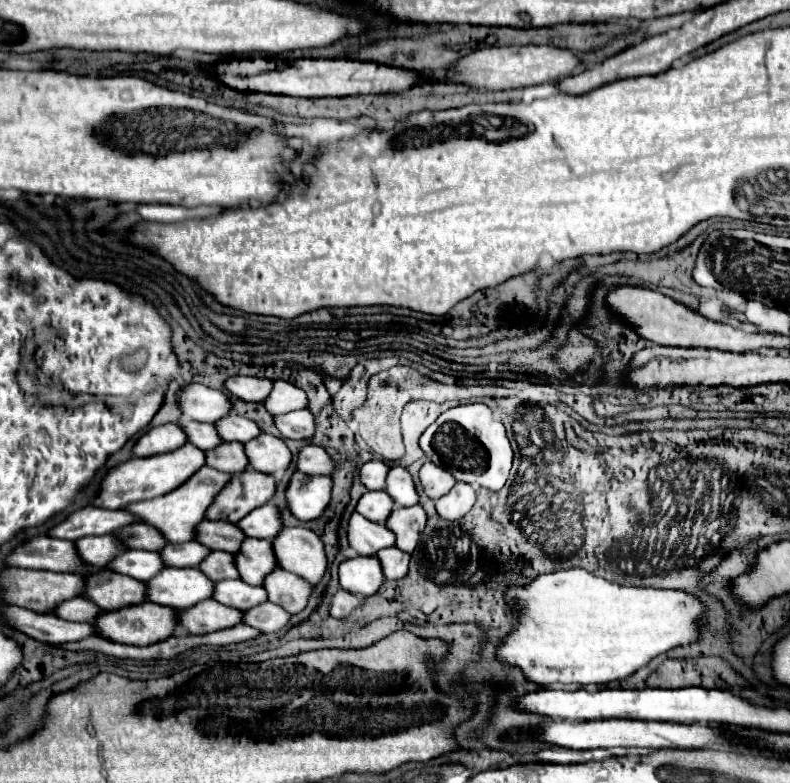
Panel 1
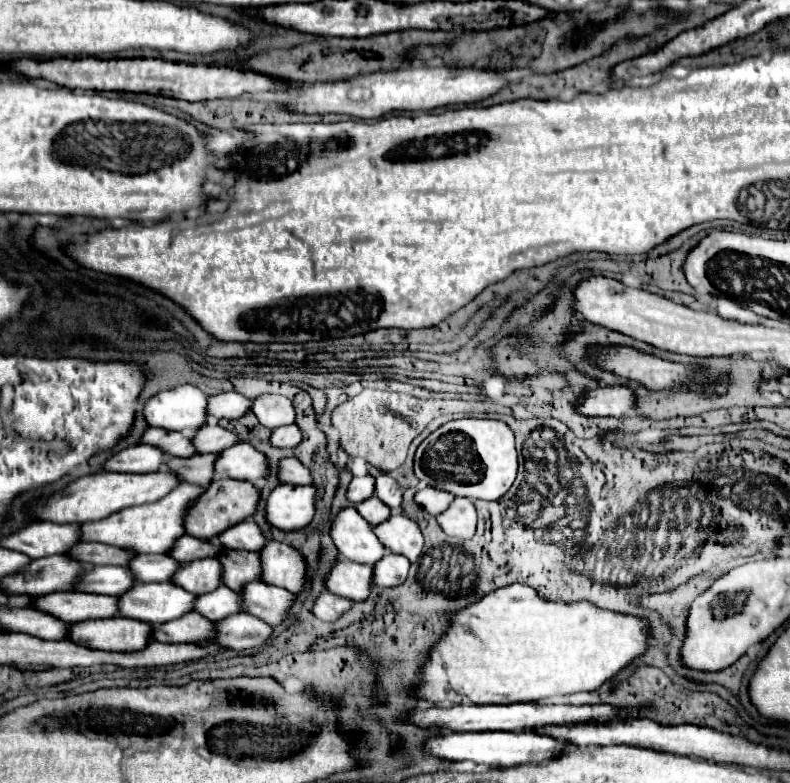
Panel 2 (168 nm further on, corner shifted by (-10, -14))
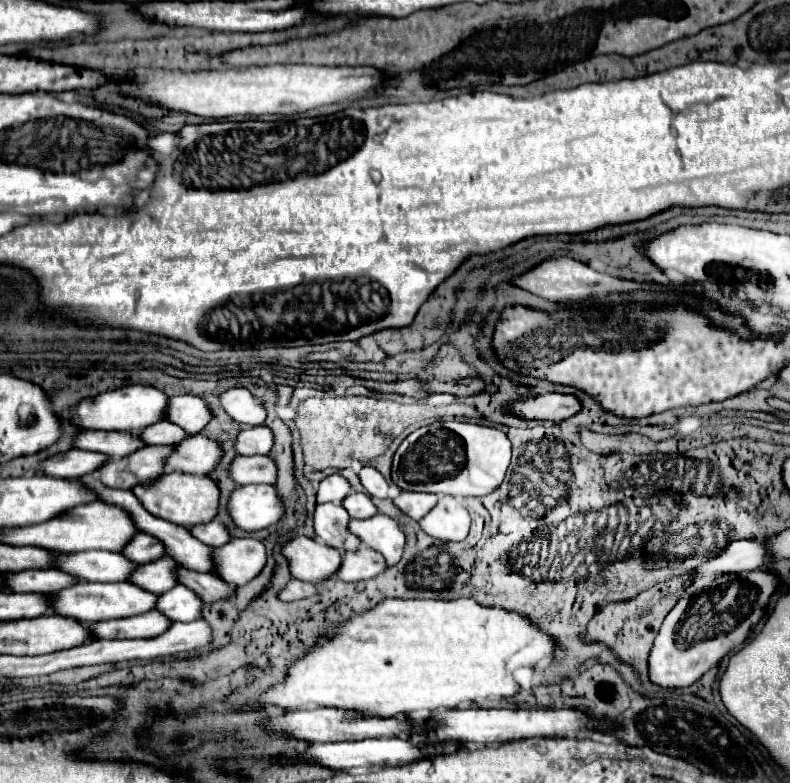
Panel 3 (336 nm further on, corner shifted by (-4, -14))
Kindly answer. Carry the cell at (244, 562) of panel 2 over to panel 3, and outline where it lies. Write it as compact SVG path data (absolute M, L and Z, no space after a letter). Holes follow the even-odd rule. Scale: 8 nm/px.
M87 473L87 475L79 477L79 483L83 483L85 487L89 487L91 491L95 491L97 497L99 497L103 503L115 505L115 507L123 509L123 511L131 517L133 525L135 525L141 533L147 533L147 535L159 539L159 541L163 543L163 547L165 547L165 555L167 555L167 557L173 557L179 565L191 567L193 571L203 571L203 573L211 573L211 571L213 571L213 563L211 563L211 547L207 547L205 543L199 543L195 537L187 535L187 529L185 529L185 527L175 525L175 523L169 523L169 521L159 519L159 517L151 515L149 511L145 511L145 507L135 499L135 495L133 495L131 491L119 491L119 489L105 487L105 485L99 481L99 477L93 475L93 473Z

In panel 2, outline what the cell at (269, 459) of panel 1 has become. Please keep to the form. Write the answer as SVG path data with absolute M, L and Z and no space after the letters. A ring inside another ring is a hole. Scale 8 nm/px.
M249 443L229 447L229 451L221 453L217 459L217 477L251 481L257 487L265 487L269 473L271 467L267 457Z

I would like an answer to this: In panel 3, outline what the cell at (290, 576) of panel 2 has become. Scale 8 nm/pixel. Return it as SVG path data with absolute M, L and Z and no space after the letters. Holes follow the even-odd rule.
M231 539L211 553L211 561L215 563L213 573L231 585L247 583L259 575L265 559L265 547L257 539Z

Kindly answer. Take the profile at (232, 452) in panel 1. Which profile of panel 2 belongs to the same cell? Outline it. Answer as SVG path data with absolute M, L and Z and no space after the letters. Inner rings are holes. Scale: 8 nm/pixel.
M193 455L193 459L171 457L167 469L177 471L177 475L189 483L201 483L203 487L209 487L215 479L215 461L217 455Z

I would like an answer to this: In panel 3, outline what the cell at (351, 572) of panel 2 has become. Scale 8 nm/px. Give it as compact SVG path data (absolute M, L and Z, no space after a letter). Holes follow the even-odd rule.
M295 537L281 547L281 555L287 559L291 577L301 581L319 583L329 579L339 567L341 553L333 547L321 545L311 537Z

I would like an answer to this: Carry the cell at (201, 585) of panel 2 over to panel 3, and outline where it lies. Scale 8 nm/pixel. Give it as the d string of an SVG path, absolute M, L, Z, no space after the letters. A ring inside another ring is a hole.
M157 559L145 565L139 565L131 575L129 575L129 583L135 583L137 587L161 595L163 591L169 591L171 587L175 587L175 567L177 563L173 563L173 559Z

